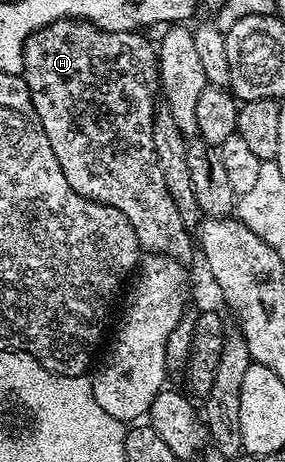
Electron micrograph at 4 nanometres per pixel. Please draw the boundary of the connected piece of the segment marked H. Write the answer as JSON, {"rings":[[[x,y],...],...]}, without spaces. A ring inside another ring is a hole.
{"rings":[[[85,20],[53,22],[49,26],[35,30],[26,39],[25,50],[22,53],[23,76],[29,88],[31,103],[39,115],[39,123],[51,143],[51,151],[55,151],[55,159],[59,159],[59,167],[63,167],[63,175],[67,175],[67,183],[71,183],[73,190],[87,199],[123,211],[123,215],[127,215],[127,223],[131,223],[137,241],[146,254],[173,257],[175,260],[185,263],[188,262],[188,257],[195,253],[195,241],[191,236],[191,230],[183,223],[183,219],[179,219],[179,207],[175,207],[175,203],[167,191],[167,183],[163,183],[163,171],[159,171],[159,163],[155,155],[155,139],[153,138],[153,115],[159,108],[161,73],[157,70],[157,45],[149,42],[143,36],[145,35],[140,32],[103,30]]]}

